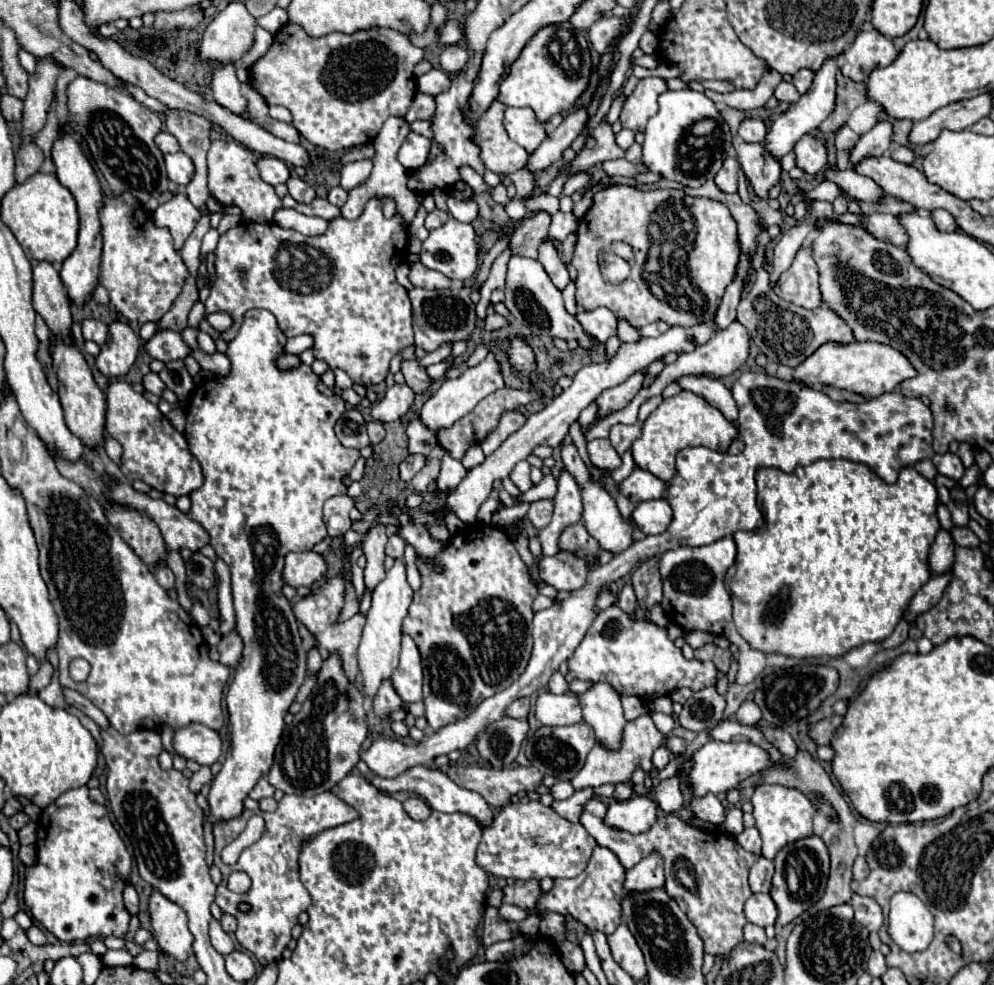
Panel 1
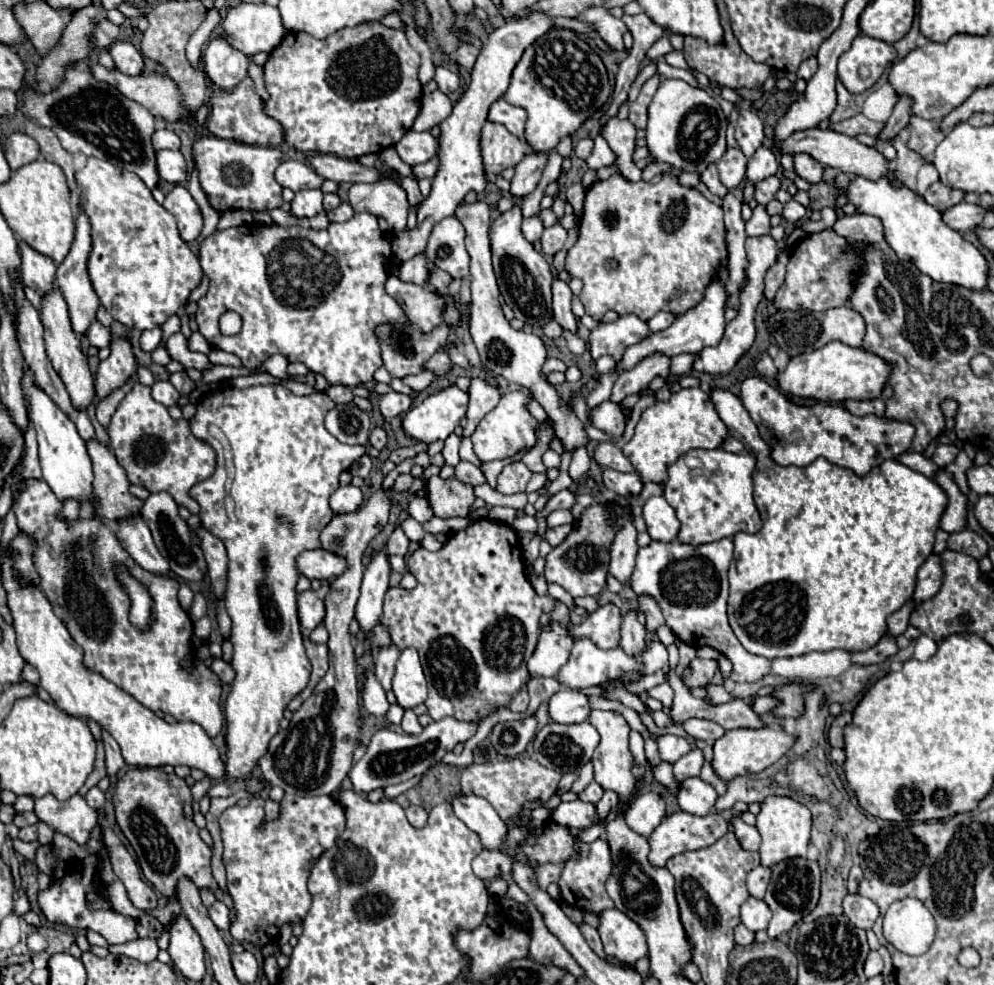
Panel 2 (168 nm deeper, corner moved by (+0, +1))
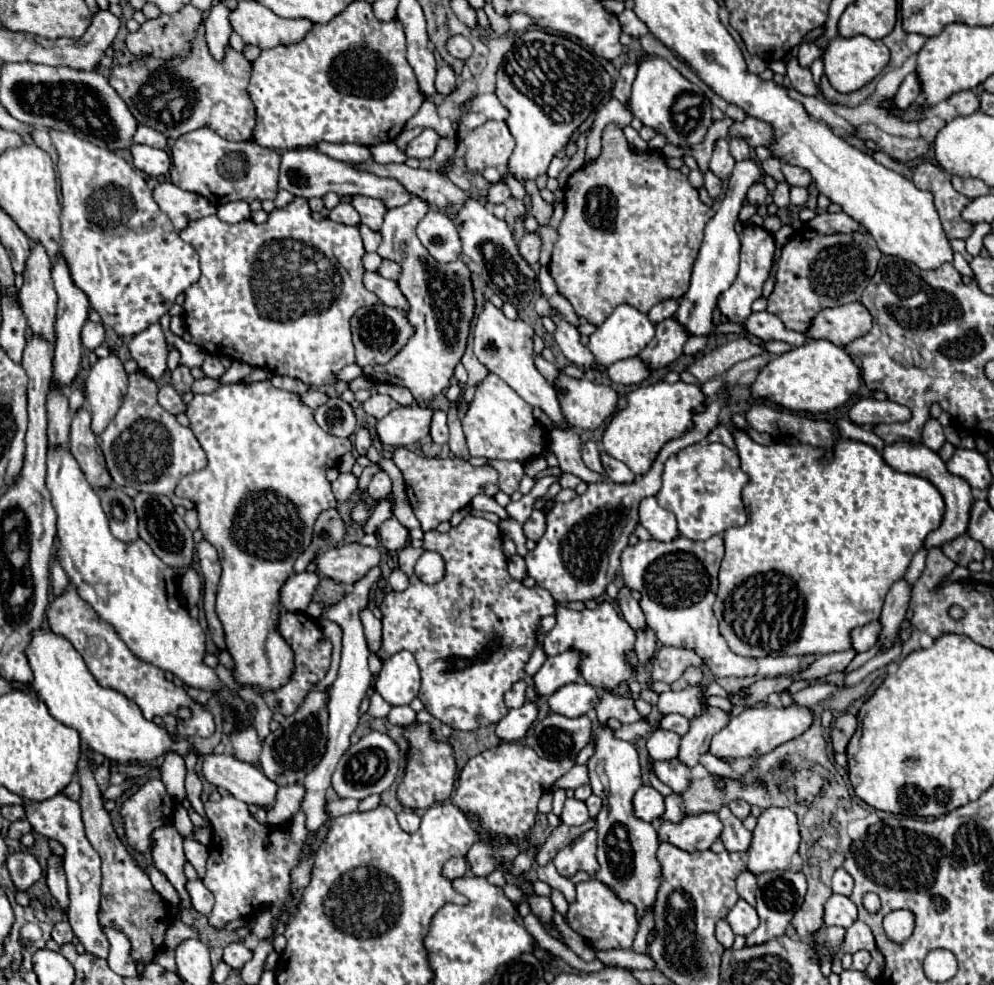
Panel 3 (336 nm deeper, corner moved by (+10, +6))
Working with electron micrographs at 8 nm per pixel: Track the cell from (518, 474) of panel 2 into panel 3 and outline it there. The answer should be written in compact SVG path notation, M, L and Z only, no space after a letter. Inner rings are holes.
M397 448L393 462L403 472L407 498L417 520L421 522L423 532L437 528L441 522L449 520L453 512L469 506L473 496L477 494L495 496L499 492L499 482L497 482L499 474L491 466L475 468L461 458L423 458L423 456L415 456L407 448Z

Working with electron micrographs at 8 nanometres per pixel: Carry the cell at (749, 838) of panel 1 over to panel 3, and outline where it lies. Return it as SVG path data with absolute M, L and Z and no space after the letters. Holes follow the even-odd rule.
M723 806L717 812L719 820L723 822L723 832L721 832L721 840L725 844L725 848L729 852L745 852L751 844L751 832L743 826L743 822L731 814L731 810L727 806Z

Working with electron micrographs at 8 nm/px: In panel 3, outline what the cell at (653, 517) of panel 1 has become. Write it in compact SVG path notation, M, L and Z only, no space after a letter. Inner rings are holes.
M655 496L641 500L639 522L643 528L647 528L653 540L659 540L659 542L671 542L679 534L675 516L669 510L661 508Z

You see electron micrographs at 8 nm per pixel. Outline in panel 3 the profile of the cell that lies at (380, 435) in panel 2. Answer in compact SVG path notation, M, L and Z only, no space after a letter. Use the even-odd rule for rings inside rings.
M359 428L355 432L355 448L357 448L357 452L363 456L369 446L371 446L371 434L369 434L369 430L367 428Z

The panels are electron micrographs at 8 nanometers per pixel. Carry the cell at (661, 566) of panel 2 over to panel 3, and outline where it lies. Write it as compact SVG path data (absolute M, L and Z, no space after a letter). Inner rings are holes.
M719 534L711 536L705 542L695 542L685 536L677 536L671 542L657 542L657 540L643 542L641 540L635 546L627 546L623 550L621 576L623 576L623 584L627 584L631 590L637 590L641 594L639 604L647 618L647 626L655 630L657 640L661 644L695 650L717 678L719 676L755 676L757 660L749 656L733 654L729 650L725 638L721 638L717 618L713 614L713 602L717 594L717 572L719 572L721 558L723 558L723 538Z

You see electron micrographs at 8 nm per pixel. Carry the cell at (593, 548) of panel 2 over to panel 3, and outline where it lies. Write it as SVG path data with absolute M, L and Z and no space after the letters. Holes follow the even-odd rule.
M721 394L717 402L707 404L707 410L703 414L695 414L693 428L683 434L677 440L671 440L663 446L659 452L655 464L651 470L643 476L639 476L635 482L629 484L617 484L617 482L595 482L589 484L587 492L581 496L575 496L567 504L555 502L555 506L547 512L547 532L537 542L535 550L531 550L525 556L527 572L531 578L537 580L537 584L553 594L553 598L563 602L573 600L595 600L605 592L605 586L609 584L609 552L613 546L621 544L623 538L627 538L633 532L633 526L637 524L637 508L639 502L647 496L655 496L661 488L661 470L665 460L679 452L681 448L699 442L709 434L711 428L719 422L719 412L725 404L727 396Z

